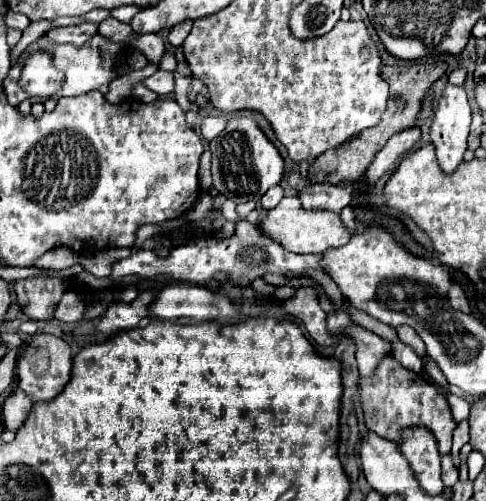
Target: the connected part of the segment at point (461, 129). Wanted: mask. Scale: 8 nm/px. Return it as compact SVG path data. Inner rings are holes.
M446 85L438 109L430 125L430 139L436 147L438 165L444 173L452 173L466 151L470 131L470 105L464 87Z

